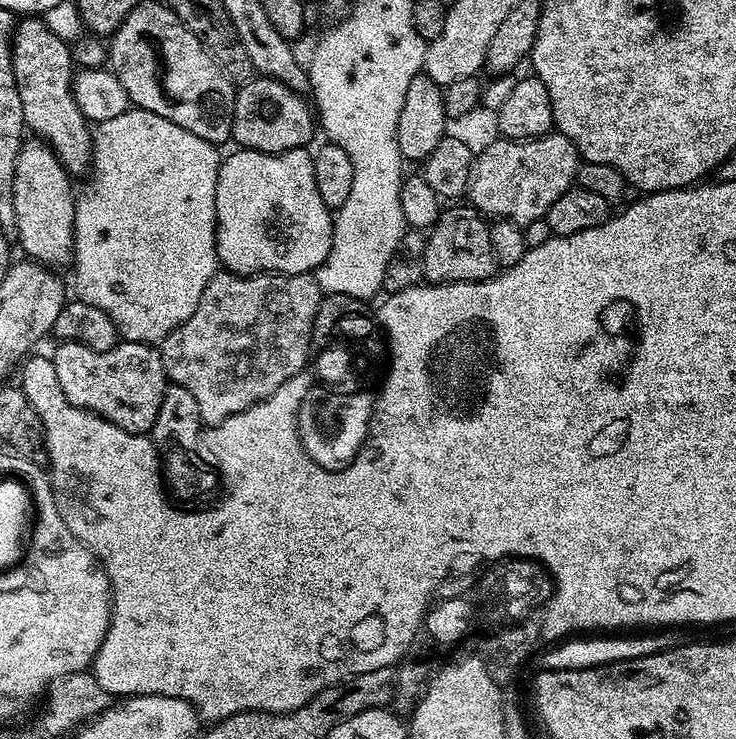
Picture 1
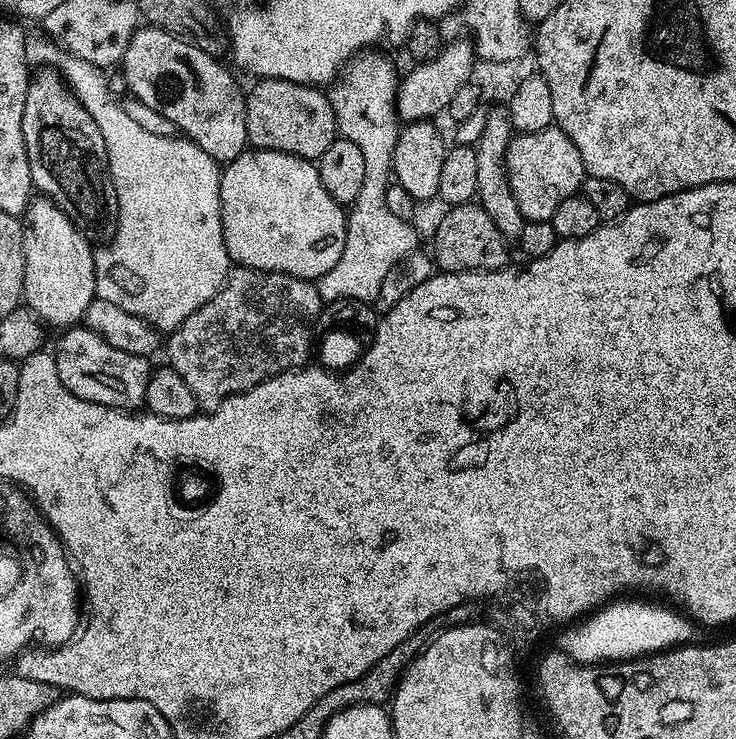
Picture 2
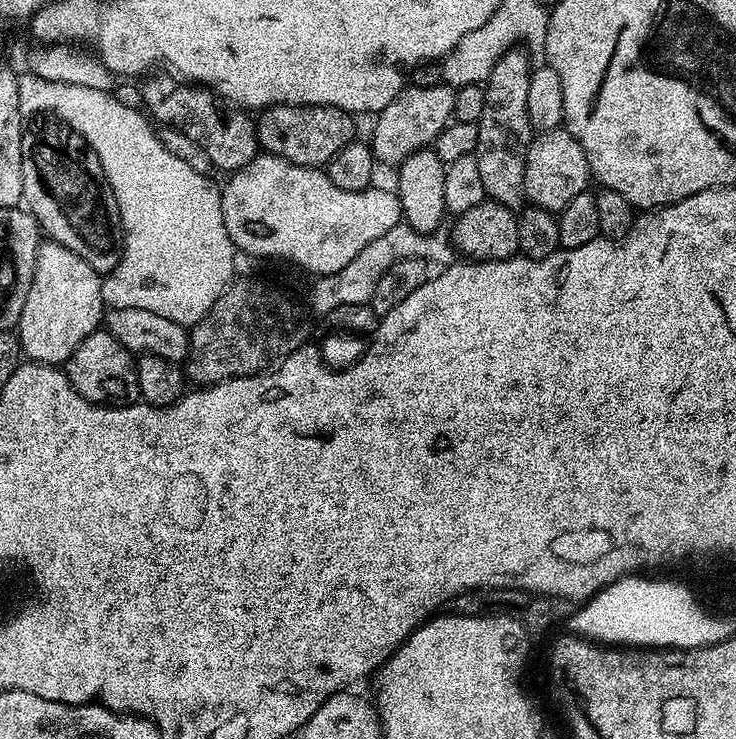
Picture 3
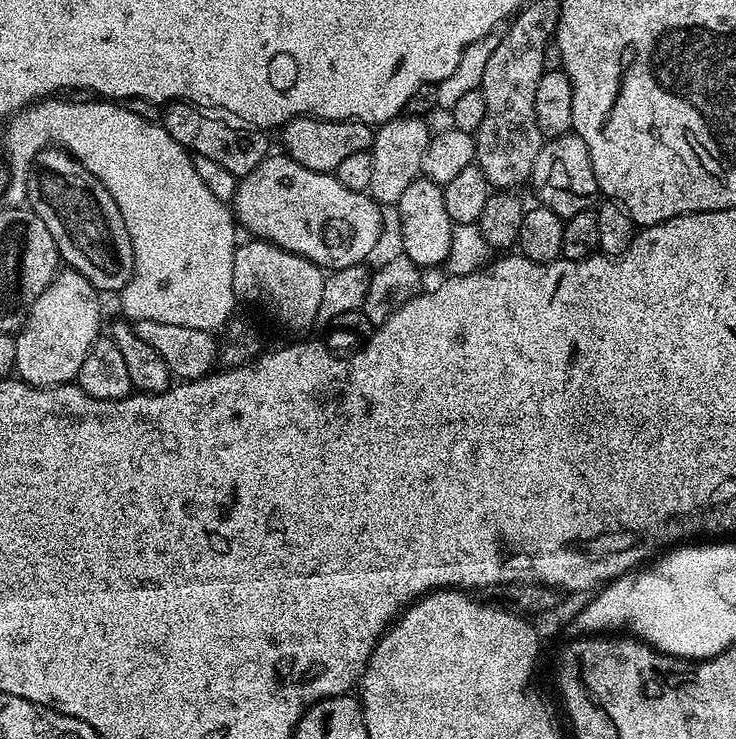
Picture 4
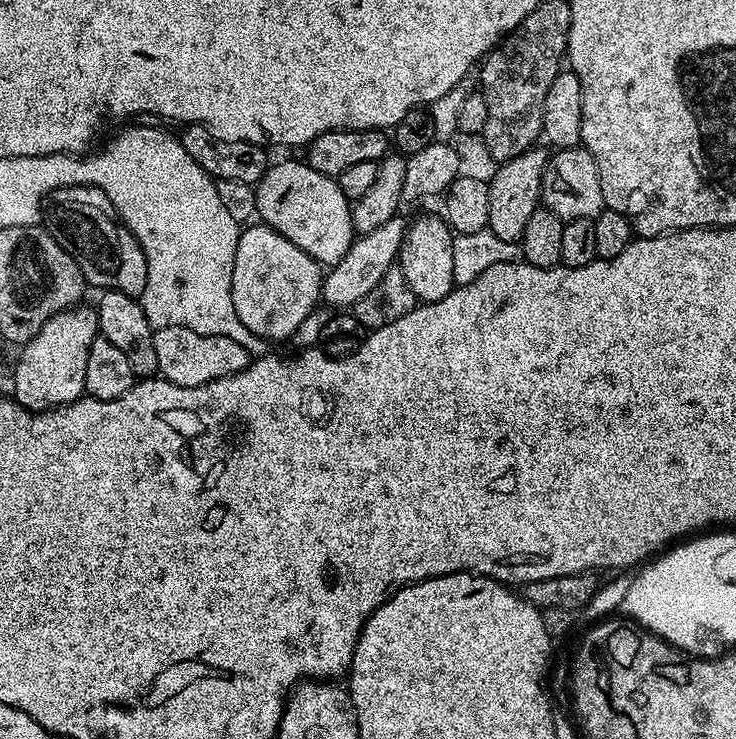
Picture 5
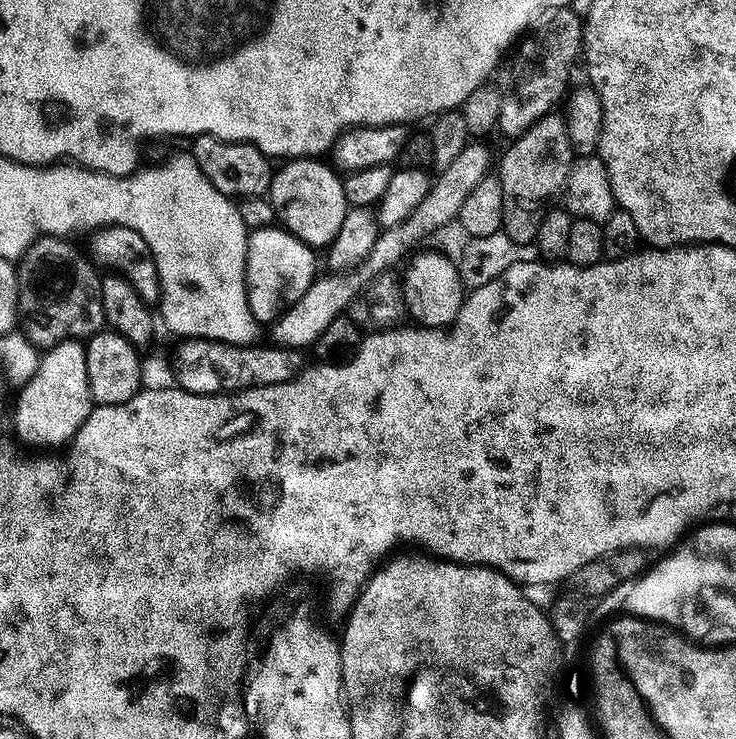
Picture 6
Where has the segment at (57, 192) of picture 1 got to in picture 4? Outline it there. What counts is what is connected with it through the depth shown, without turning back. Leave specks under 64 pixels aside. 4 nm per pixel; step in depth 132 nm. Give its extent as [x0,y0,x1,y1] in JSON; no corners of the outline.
[15,271,101,388]

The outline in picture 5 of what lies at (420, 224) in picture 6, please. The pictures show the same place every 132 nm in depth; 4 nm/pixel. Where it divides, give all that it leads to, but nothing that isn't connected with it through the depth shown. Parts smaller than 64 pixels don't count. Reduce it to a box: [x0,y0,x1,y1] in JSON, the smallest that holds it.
[323,214,406,310]

